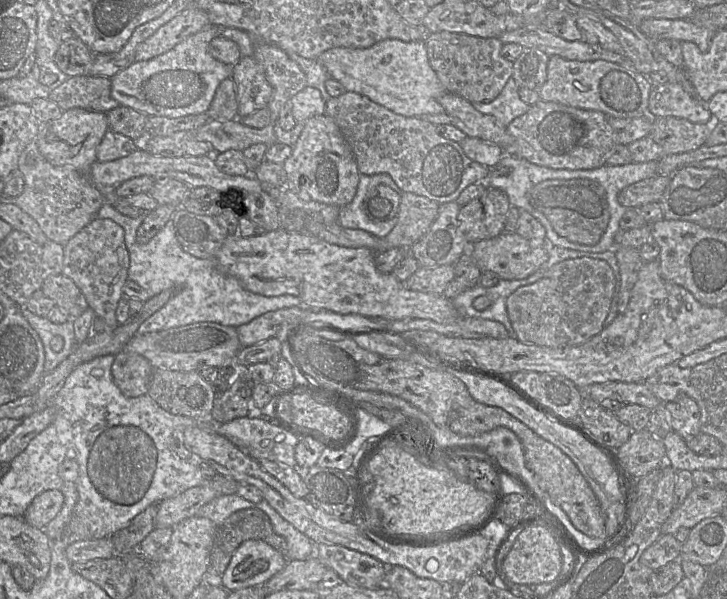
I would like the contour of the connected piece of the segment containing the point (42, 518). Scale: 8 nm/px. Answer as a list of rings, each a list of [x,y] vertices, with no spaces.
[[[46,490],[36,496],[26,509],[23,520],[36,528],[43,529],[60,512],[64,495],[60,490]]]

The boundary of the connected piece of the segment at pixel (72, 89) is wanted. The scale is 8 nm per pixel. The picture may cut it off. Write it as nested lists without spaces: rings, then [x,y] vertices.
[[[71,76],[54,88],[48,99],[63,111],[82,108],[107,113],[120,106],[111,96],[111,79],[104,76]]]

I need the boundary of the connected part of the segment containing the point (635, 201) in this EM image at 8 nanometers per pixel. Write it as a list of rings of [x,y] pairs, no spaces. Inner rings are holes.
[[[656,176],[636,182],[619,193],[618,202],[626,208],[640,208],[648,203],[658,203],[670,181],[671,176]]]

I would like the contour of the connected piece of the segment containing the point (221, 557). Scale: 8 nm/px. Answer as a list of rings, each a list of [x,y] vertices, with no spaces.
[[[261,507],[243,509],[217,526],[210,563],[218,575],[225,572],[235,550],[247,540],[263,540],[288,559],[286,540],[276,534],[268,514]]]

